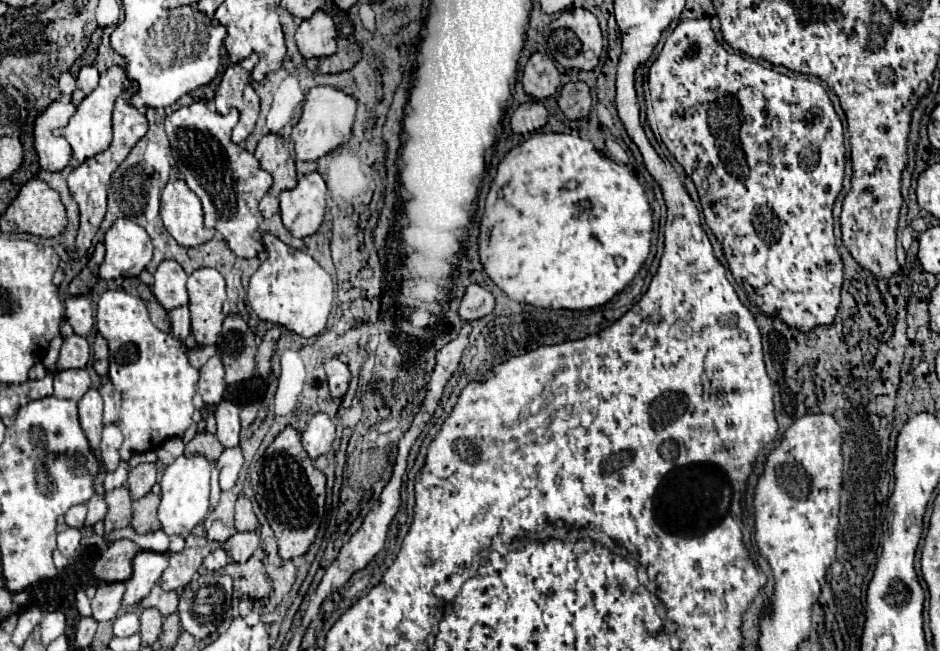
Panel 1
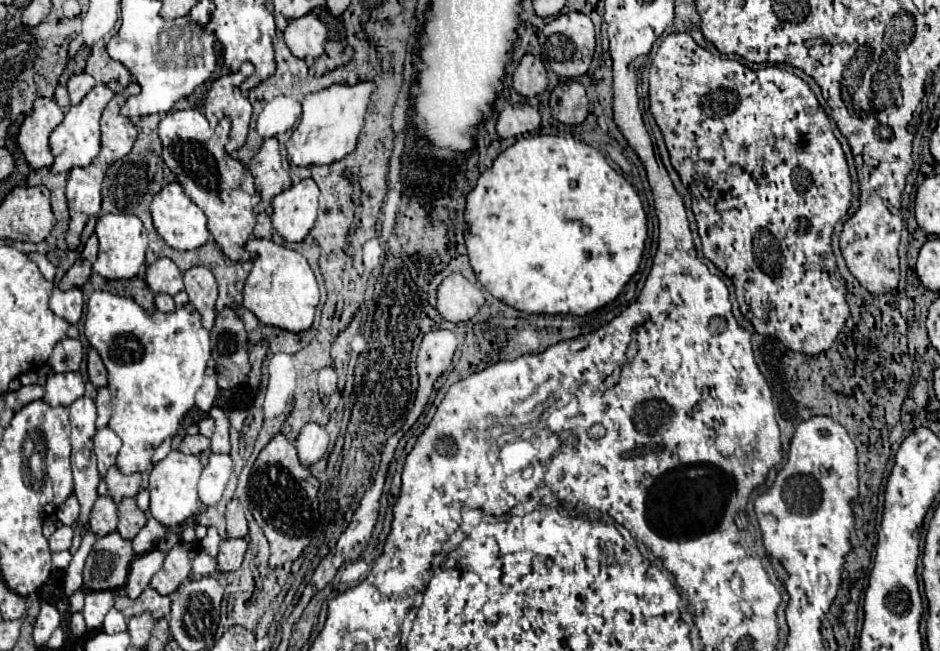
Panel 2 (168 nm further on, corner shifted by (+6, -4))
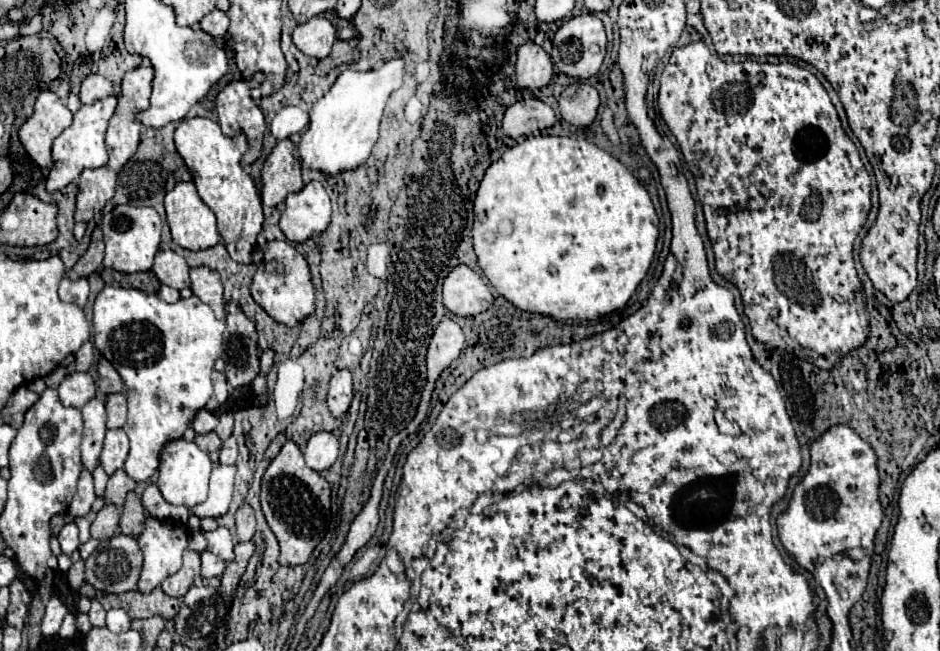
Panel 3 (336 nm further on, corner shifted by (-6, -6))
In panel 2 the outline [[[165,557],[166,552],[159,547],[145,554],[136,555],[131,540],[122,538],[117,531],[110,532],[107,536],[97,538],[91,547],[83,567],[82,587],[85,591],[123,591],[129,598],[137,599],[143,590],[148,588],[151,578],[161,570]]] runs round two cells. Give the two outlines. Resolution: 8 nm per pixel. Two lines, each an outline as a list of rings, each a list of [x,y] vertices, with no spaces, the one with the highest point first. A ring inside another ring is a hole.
[[[110,532],[107,536],[97,538],[93,547],[91,547],[91,552],[89,552],[85,559],[85,567],[83,567],[83,589],[85,591],[123,591],[125,583],[127,583],[131,561],[135,557],[136,553],[133,550],[132,541],[122,538],[119,532]]]
[[[159,547],[145,552],[145,554],[136,555],[131,561],[129,567],[129,575],[123,592],[131,599],[137,599],[145,588],[150,585],[150,580],[161,570],[165,562],[166,552],[160,550]]]

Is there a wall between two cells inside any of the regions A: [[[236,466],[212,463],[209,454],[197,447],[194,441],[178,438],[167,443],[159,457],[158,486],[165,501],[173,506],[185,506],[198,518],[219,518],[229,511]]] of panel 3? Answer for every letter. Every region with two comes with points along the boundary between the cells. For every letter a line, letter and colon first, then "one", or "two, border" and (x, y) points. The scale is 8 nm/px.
A: two, border (214, 463), (209, 475), (206, 498), (190, 510)

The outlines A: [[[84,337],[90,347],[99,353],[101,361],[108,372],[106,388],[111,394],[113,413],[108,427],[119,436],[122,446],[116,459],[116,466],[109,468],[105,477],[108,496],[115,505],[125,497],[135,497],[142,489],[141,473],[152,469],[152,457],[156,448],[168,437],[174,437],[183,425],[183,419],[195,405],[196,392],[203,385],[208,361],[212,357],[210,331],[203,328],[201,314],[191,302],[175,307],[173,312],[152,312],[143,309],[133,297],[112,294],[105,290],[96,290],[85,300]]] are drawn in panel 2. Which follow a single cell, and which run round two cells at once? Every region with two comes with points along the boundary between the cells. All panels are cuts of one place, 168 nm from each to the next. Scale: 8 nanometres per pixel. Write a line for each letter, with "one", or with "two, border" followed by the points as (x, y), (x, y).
A: two, border (115, 466), (126, 474), (140, 473)

